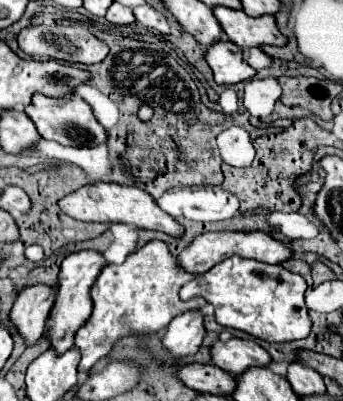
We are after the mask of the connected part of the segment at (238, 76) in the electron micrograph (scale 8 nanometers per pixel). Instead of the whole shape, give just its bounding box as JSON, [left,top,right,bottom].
[205,40,255,84]

